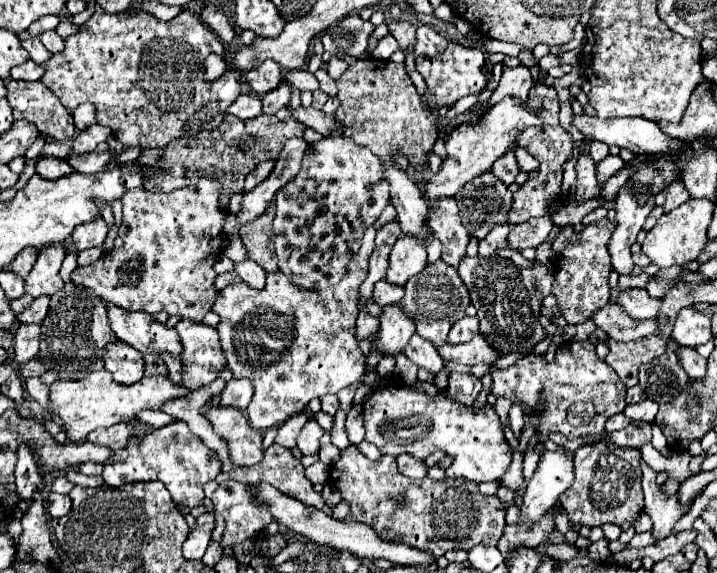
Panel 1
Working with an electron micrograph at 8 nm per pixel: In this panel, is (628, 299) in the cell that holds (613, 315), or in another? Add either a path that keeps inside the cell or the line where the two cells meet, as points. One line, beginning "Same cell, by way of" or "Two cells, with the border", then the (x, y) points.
Two cells, with the border (617, 303), (632, 319), (655, 319)

